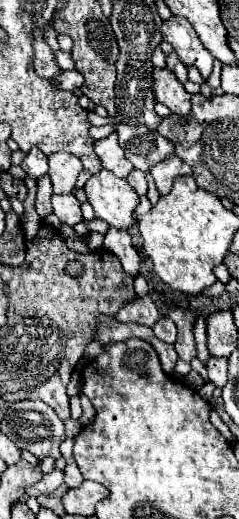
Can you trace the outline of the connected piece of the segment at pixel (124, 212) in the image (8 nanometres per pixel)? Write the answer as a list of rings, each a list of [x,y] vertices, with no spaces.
[[[108,170],[94,174],[86,186],[88,202],[94,206],[96,218],[106,220],[116,230],[128,230],[136,224],[134,210],[140,204],[136,190],[124,180],[116,178]]]

